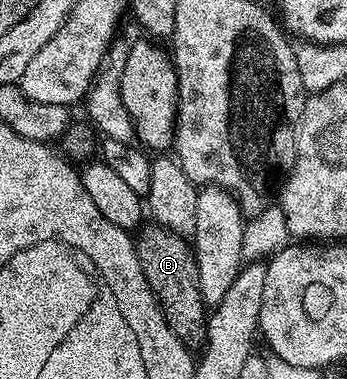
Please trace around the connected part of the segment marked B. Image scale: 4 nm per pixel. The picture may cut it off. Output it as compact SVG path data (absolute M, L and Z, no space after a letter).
M147 225L134 235L141 272L145 272L145 280L165 316L165 324L173 328L173 336L177 336L188 350L198 351L207 340L209 307L201 296L192 243L179 234L169 232L164 226Z

